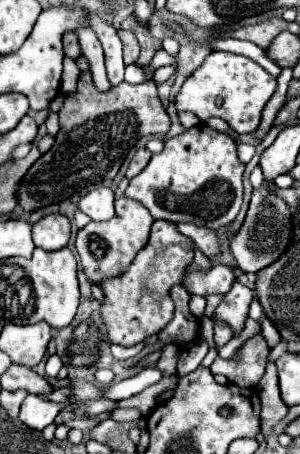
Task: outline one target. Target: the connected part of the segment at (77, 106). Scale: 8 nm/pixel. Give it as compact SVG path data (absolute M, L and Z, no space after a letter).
M90 73L80 75L78 91L74 95L66 95L58 115L62 133L56 135L52 151L44 153L20 183L18 199L20 207L26 211L60 203L90 185L110 183L140 137L166 135L170 129L170 117L162 107L152 81L140 85L120 83L108 93L100 93L92 85Z

